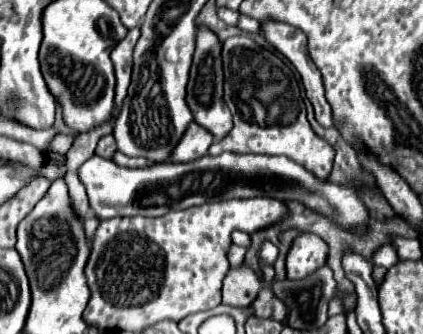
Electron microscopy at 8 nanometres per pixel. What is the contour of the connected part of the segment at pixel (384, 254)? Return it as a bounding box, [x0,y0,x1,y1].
[373,245,399,267]

